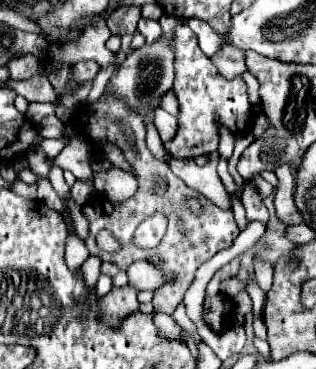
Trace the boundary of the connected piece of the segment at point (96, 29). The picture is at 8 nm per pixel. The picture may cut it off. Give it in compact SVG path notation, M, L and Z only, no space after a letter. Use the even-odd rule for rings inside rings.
M99 18L97 22L91 22L89 26L85 26L85 32L77 42L61 45L58 50L53 52L52 56L49 54L53 60L65 62L69 65L74 65L78 61L95 60L95 62L99 62L101 72L95 76L87 104L83 108L91 106L103 94L105 84L113 76L117 56L111 50L107 50L107 46L105 46L109 36L111 36L111 30L107 28L105 18Z

